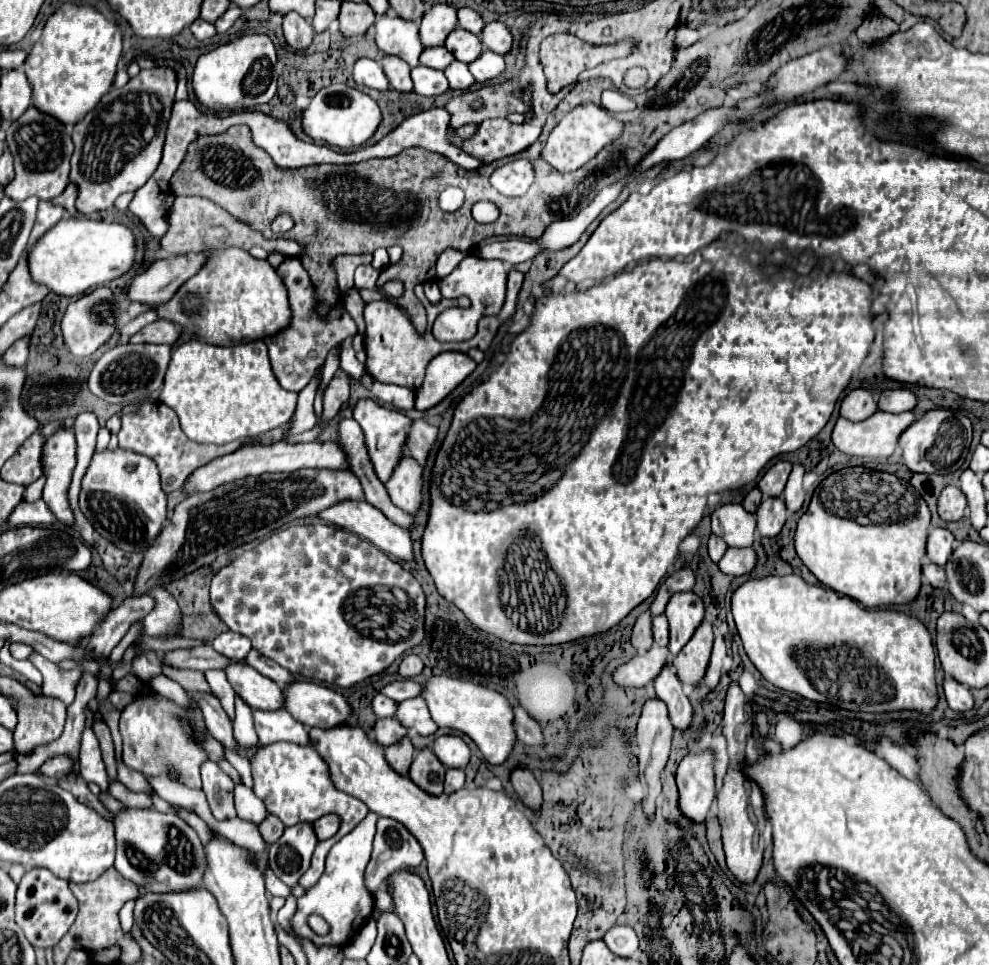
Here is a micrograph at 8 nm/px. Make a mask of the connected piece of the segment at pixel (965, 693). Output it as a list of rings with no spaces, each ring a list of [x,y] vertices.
[[[951,677],[943,679],[943,693],[953,711],[969,711],[973,707],[973,697],[971,697],[969,689]]]

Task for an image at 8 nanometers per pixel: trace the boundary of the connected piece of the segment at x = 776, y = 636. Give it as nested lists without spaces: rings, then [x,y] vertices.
[[[785,575],[785,577],[761,577],[761,579],[749,579],[741,587],[733,591],[731,597],[731,611],[733,619],[739,631],[739,637],[743,641],[745,653],[751,659],[751,663],[759,669],[759,673],[775,687],[789,691],[789,693],[799,693],[801,697],[817,703],[833,703],[843,709],[851,711],[869,711],[869,713],[881,713],[881,711],[899,711],[899,709],[917,709],[927,713],[929,709],[935,707],[937,703],[937,687],[935,687],[935,651],[933,651],[933,641],[927,631],[927,627],[911,615],[905,615],[903,611],[895,609],[863,609],[857,601],[851,597],[843,597],[833,589],[819,587],[819,585],[807,585],[799,575]]]

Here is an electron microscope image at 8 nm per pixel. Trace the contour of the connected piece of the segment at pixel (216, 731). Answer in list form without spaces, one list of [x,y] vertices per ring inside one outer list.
[[[191,691],[191,699],[199,705],[203,719],[205,719],[205,727],[209,729],[209,733],[221,741],[225,747],[235,751],[235,739],[233,739],[233,727],[231,727],[231,719],[227,717],[227,713],[223,711],[221,703],[217,697],[203,693],[203,691]]]

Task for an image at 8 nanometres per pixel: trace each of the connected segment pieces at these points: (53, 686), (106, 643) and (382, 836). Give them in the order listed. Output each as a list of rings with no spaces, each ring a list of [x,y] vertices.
[[[31,651],[33,655],[29,655],[29,661],[41,671],[43,675],[43,691],[49,697],[57,697],[61,699],[65,705],[69,705],[75,699],[75,687],[83,675],[81,667],[75,669],[61,669],[59,665],[47,661],[45,657],[41,657],[37,651]]]
[[[127,597],[117,609],[113,609],[105,621],[95,629],[95,633],[89,639],[89,649],[95,651],[97,655],[109,655],[111,649],[121,641],[121,637],[129,631],[129,627],[133,625],[133,621],[143,619],[145,615],[149,615],[155,607],[155,599],[153,597],[141,597],[141,599],[133,599]]]
[[[379,817],[373,841],[373,855],[365,869],[365,887],[375,893],[383,879],[397,869],[411,869],[421,865],[423,849],[417,839],[391,817]]]

